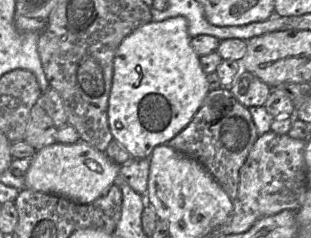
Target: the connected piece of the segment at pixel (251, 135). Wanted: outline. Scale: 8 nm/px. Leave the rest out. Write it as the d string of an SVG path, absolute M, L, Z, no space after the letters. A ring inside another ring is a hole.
M228 88L210 90L191 122L167 144L203 164L226 194L234 200L238 194L240 168L259 134L247 107Z

